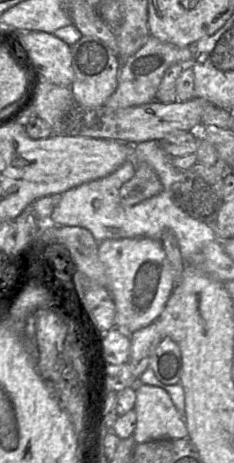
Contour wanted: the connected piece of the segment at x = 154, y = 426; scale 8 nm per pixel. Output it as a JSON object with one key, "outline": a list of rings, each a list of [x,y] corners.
{"outline":[[[138,381],[134,410],[136,426],[132,436],[137,444],[188,437],[186,425],[164,389]]]}

